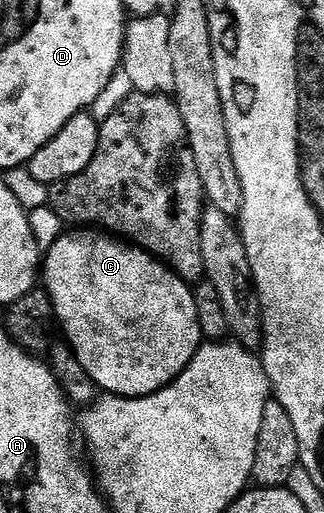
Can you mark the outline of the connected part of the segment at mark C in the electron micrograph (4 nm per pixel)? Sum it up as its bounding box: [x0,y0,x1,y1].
[43,228,203,398]

